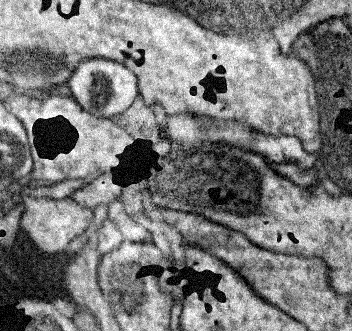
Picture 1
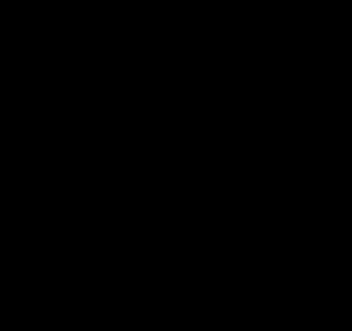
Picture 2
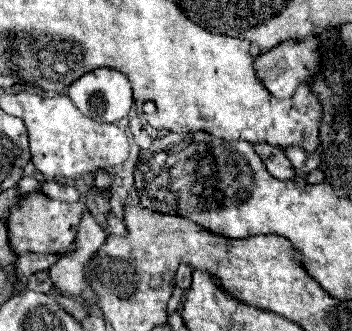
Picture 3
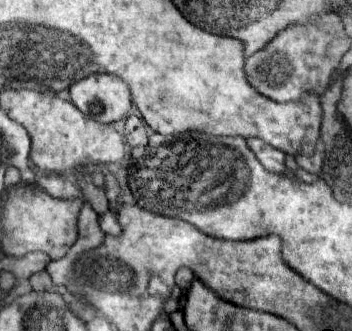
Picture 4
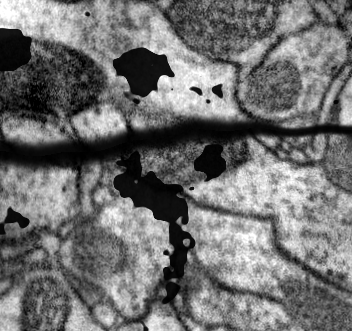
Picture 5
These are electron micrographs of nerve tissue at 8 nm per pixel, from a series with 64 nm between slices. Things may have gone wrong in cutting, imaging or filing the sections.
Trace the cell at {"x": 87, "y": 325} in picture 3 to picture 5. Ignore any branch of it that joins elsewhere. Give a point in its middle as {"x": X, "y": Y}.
{"x": 106, "y": 313}

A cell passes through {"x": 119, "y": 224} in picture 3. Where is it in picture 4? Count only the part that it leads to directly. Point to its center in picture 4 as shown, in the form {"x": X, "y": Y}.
{"x": 109, "y": 224}

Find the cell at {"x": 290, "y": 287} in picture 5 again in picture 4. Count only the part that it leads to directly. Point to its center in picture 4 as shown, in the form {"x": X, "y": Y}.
{"x": 129, "y": 277}

